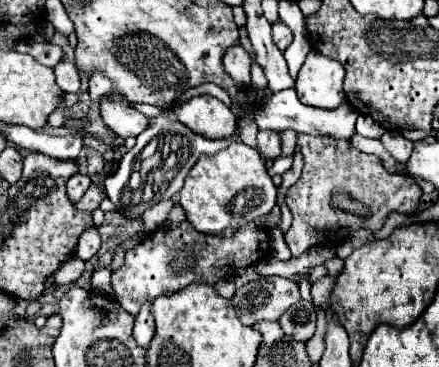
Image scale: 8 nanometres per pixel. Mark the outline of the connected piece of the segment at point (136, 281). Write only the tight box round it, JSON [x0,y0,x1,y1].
[111,222,269,314]

